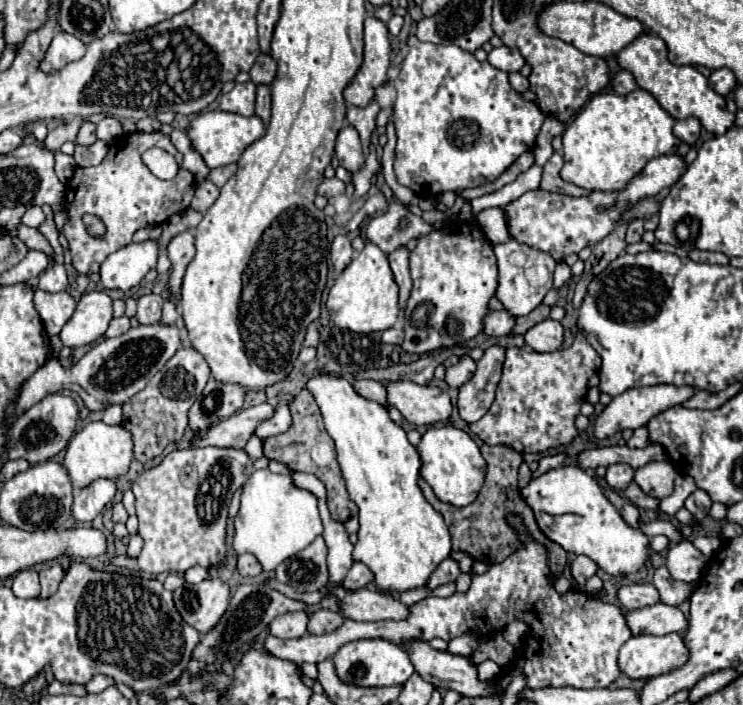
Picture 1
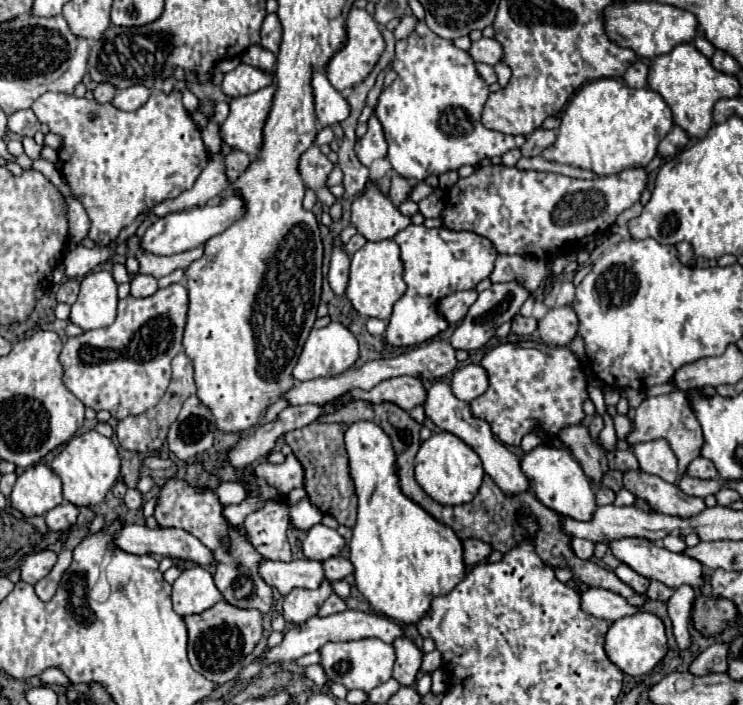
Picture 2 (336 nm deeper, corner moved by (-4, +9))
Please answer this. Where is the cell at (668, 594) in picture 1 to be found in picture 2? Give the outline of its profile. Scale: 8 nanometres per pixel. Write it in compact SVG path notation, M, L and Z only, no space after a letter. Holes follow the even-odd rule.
M650 581L650 587L648 587L648 591L646 591L646 595L652 599L652 601L668 601L670 597L672 597L672 589L670 587L666 587L664 583L660 583L660 581Z

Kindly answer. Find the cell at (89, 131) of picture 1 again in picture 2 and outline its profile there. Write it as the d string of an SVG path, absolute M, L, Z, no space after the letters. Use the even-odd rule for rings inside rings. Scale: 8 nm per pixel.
M98 83L96 89L94 89L94 99L98 103L108 103L108 101L114 99L116 93L118 93L118 89L114 85L110 85L110 83Z

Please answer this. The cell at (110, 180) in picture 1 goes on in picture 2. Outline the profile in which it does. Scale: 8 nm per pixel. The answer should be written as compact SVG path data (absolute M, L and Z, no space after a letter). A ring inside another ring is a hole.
M152 89L150 99L136 111L120 111L112 103L98 103L86 97L74 97L66 93L44 93L32 103L40 123L46 123L52 133L62 137L62 149L58 151L58 161L70 191L88 211L92 221L88 237L98 245L108 245L118 233L132 225L138 215L146 209L166 201L176 199L184 191L192 189L200 171L208 163L208 151L202 143L200 129L192 121L190 113L182 107L180 91L164 93Z

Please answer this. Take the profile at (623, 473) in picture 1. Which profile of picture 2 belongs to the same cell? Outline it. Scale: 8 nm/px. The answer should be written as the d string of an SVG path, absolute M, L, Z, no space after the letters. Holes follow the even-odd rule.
M626 471L624 489L634 493L636 497L646 499L658 513L664 515L690 519L706 509L700 497L684 495L676 485L664 483L660 477L648 475L644 471Z

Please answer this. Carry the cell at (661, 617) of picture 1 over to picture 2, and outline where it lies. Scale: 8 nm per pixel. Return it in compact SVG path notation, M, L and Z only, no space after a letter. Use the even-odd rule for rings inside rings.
M608 589L582 591L580 593L580 605L582 605L582 611L586 611L588 615L610 621L610 623L614 623L626 615L634 615L638 611L624 597L620 597Z

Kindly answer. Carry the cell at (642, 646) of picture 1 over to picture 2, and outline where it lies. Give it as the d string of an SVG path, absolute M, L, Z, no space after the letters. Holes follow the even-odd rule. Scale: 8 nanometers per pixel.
M638 611L634 615L622 617L618 621L614 621L606 633L604 639L604 651L608 655L608 659L620 667L624 673L628 675L644 675L650 669L654 669L654 665L666 655L668 651L668 639L666 639L666 629L664 623L648 613L648 611Z

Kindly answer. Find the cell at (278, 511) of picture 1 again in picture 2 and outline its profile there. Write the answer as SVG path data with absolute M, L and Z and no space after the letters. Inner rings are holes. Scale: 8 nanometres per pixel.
M304 497L298 505L290 505L290 521L294 523L294 527L308 531L310 527L314 527L316 523L320 523L322 513L318 511L316 505L310 503L308 497Z

